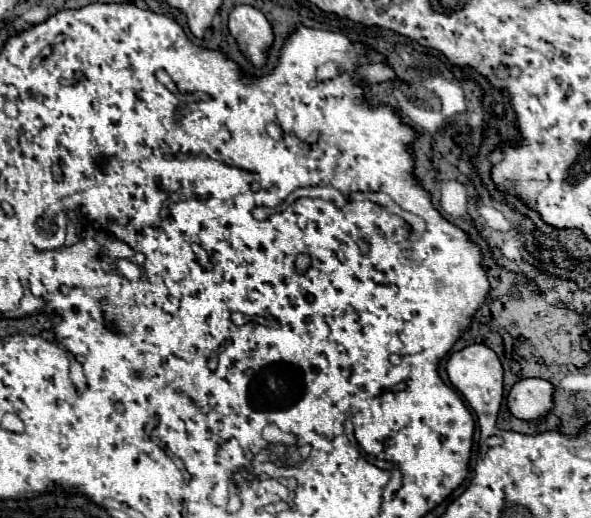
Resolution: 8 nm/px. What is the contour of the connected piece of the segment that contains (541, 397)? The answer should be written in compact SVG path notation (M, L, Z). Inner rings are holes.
M544 379L518 381L507 396L507 407L518 419L538 419L552 407L552 383Z

